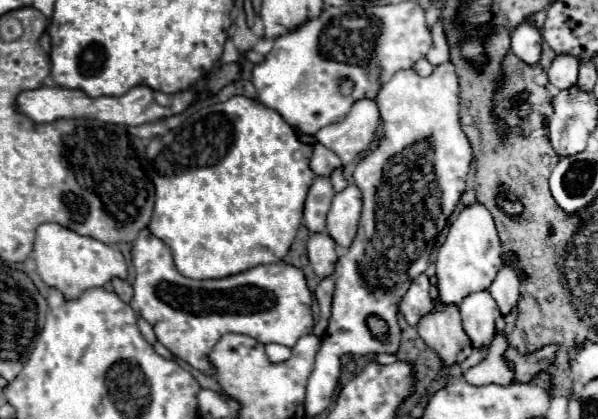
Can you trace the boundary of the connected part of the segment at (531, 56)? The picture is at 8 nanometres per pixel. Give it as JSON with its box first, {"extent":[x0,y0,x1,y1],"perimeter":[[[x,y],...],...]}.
{"extent":[510,19,542,65],"perimeter":[[[524,19],[524,23],[520,23],[510,37],[512,37],[512,51],[522,61],[530,65],[538,63],[542,51],[542,33],[532,19]]]}

